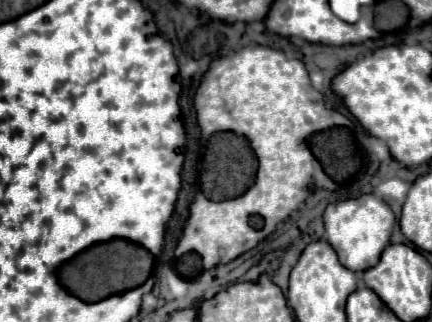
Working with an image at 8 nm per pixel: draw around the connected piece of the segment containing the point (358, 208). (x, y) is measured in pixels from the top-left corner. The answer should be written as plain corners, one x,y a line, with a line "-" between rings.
373,194
329,204
325,208
323,220
325,220
327,242
337,252
339,262
353,272
365,272
379,262
381,252
389,246
389,238
391,238
393,224
395,224
395,216
391,208
379,198
375,198

